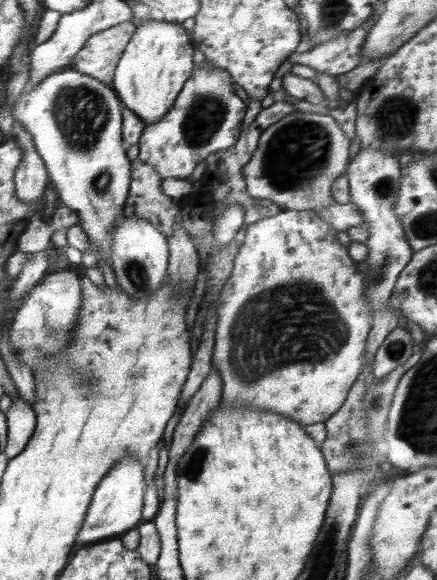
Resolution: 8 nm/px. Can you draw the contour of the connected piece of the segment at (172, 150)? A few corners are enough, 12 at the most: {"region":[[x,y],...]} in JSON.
{"region":[[195,67],[138,158],[186,178],[231,148],[246,105],[230,74]]}

